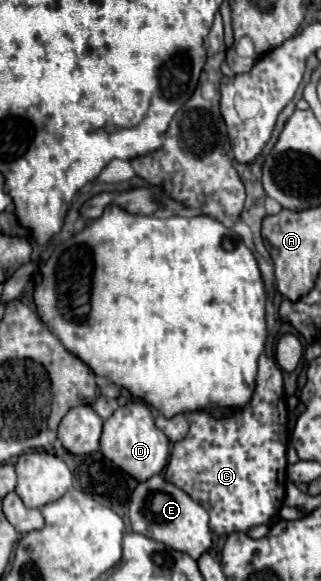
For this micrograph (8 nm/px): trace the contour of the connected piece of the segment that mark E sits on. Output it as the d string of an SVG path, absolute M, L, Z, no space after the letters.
M154 475L146 483L138 485L132 493L130 501L130 523L136 533L172 545L176 551L188 553L192 559L198 559L212 547L212 531L208 527L208 511L192 501L188 493L184 493L174 483L162 481L160 475Z

